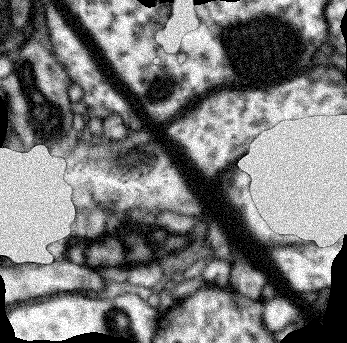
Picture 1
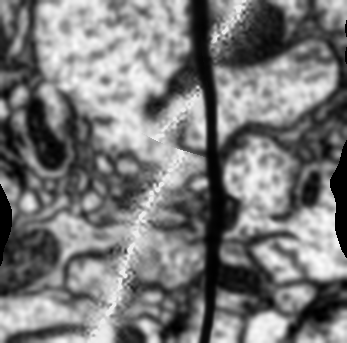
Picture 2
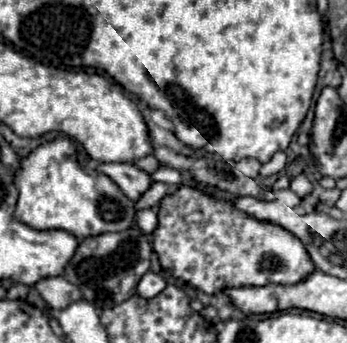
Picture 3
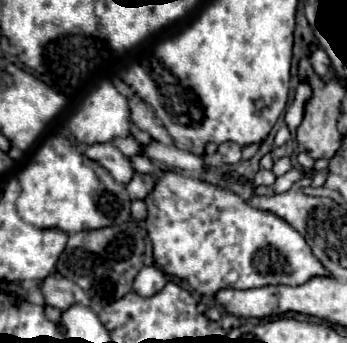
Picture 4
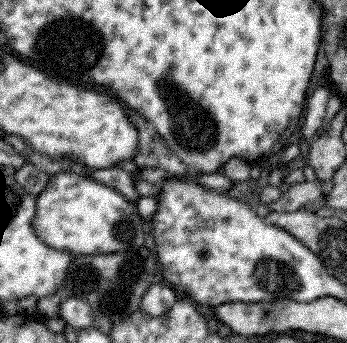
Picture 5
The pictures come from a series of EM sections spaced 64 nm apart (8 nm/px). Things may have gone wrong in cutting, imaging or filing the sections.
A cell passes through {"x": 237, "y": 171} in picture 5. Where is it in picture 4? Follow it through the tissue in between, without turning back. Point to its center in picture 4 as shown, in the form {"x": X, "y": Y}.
{"x": 231, "y": 153}

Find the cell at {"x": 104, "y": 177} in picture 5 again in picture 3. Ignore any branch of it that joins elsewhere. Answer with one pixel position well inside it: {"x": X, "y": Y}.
{"x": 132, "y": 183}

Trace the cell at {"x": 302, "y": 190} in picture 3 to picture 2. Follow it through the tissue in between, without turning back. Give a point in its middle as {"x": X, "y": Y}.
{"x": 83, "y": 186}

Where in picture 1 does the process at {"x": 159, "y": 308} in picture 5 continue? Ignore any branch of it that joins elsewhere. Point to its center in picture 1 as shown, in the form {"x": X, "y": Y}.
{"x": 218, "y": 271}

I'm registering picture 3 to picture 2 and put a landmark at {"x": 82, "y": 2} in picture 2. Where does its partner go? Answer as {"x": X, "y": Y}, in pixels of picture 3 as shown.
{"x": 276, "y": 13}

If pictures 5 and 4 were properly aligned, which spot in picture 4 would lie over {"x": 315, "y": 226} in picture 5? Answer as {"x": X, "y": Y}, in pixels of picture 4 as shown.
{"x": 303, "y": 208}

